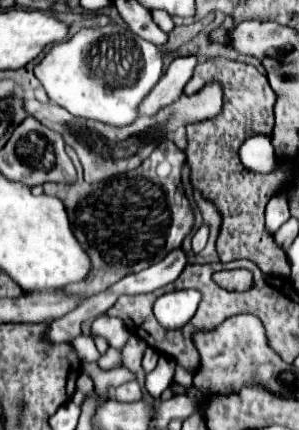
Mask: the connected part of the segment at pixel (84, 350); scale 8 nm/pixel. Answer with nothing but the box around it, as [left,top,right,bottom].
[71,335,99,363]

